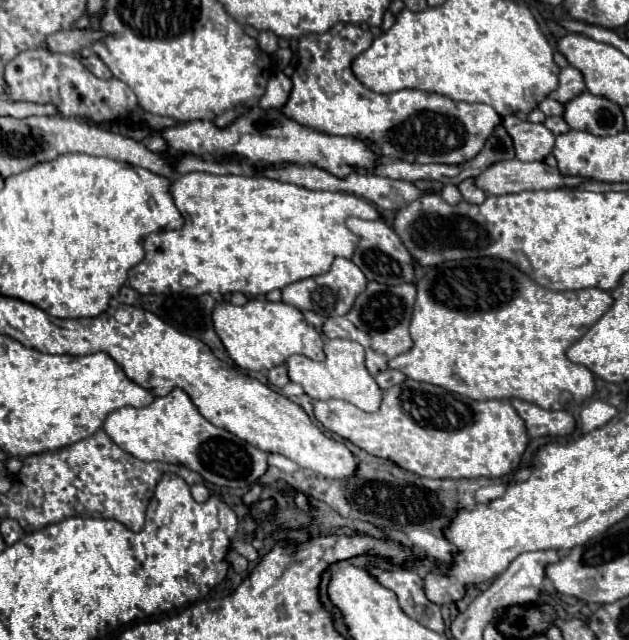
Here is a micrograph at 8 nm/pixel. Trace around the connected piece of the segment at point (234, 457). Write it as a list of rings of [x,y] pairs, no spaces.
[[[180,388],[172,390],[164,398],[156,398],[146,408],[124,406],[114,410],[108,414],[104,430],[122,450],[138,460],[182,464],[220,488],[250,488],[268,470],[266,452],[250,446],[228,430],[210,424],[192,404],[190,396]]]

